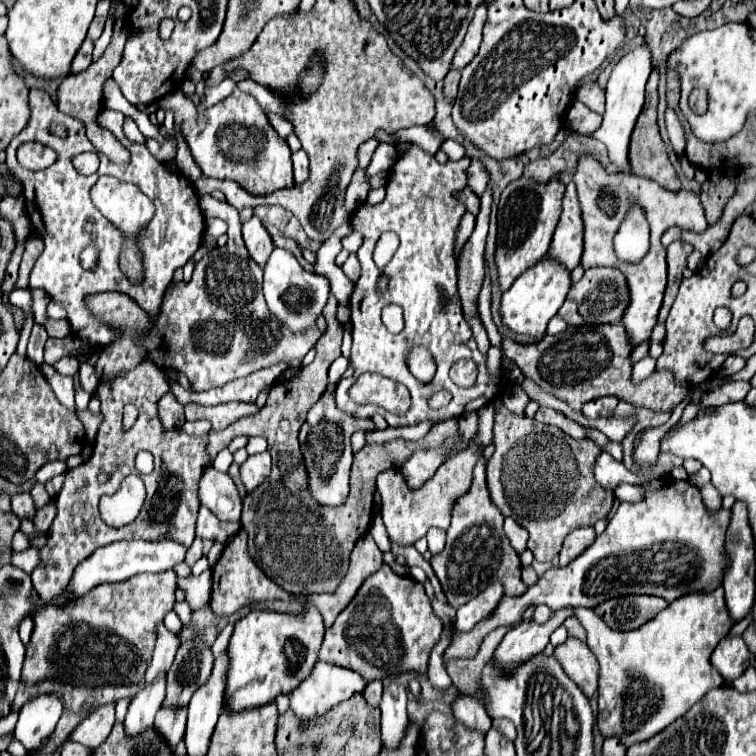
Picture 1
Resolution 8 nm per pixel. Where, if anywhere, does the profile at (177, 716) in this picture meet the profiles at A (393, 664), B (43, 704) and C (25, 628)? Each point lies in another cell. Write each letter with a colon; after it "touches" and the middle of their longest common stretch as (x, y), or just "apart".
A: apart
B: apart
C: apart

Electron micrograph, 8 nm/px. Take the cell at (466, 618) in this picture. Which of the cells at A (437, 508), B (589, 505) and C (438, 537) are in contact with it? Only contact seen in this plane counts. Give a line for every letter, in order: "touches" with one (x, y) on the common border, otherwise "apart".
A: apart
B: apart
C: apart

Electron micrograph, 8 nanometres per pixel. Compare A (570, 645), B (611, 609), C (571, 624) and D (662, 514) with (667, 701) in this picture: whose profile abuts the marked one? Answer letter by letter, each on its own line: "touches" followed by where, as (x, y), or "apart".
A: touches (597, 664)
B: touches (629, 629)
C: touches (581, 626)
D: touches (694, 591)

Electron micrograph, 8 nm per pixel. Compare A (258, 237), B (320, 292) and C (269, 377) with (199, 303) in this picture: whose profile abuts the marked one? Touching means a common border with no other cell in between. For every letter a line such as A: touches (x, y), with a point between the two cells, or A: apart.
A: touches (247, 249)
B: touches (274, 314)
C: touches (245, 376)

